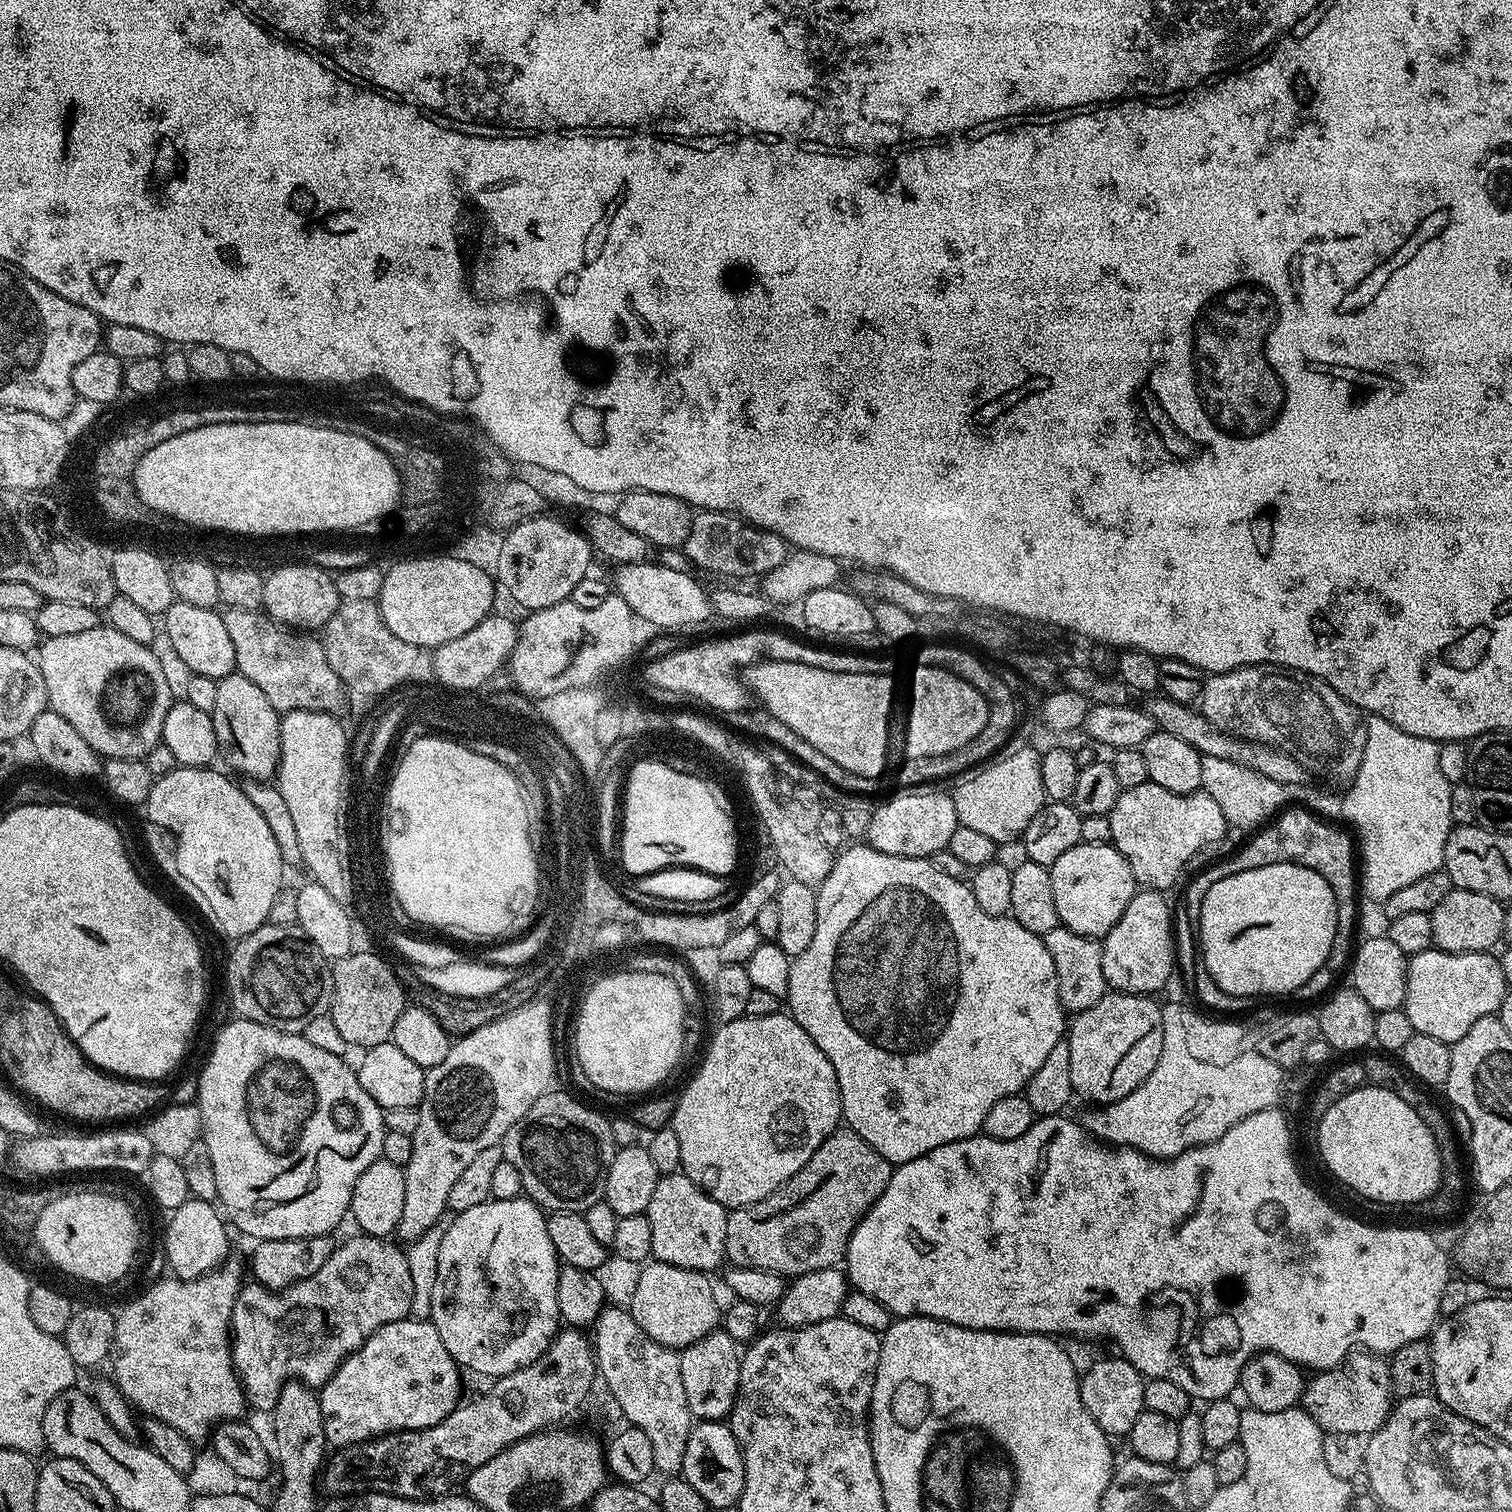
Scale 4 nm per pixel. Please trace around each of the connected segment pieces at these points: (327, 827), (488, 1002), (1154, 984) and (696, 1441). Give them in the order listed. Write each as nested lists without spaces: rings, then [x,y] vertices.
[[[314,710],[283,713],[280,718],[280,766],[274,780],[293,818],[303,867],[308,867],[314,883],[323,886],[338,903],[348,906],[353,903],[356,886],[345,874],[336,816],[341,769],[350,764],[350,736],[344,733],[336,719],[333,713]]]
[[[415,970],[407,971],[399,973],[400,983],[404,986],[407,999],[415,1007],[426,1010],[426,1014],[432,1015],[434,1022],[438,1022],[438,1026],[442,1026],[442,1030],[446,1030],[446,1034],[450,1038],[464,1037],[488,1023],[502,1019],[504,1015],[518,1011],[525,1004],[533,1001],[537,995],[536,987],[541,983],[539,976],[529,977],[524,972],[513,977],[510,987],[504,988],[504,992],[486,994],[482,998],[458,998],[454,994],[442,994],[442,990],[434,990],[434,986],[426,986],[426,982],[422,982],[422,978],[418,978]]]
[[[1140,890],[1102,940],[1102,974],[1113,992],[1156,994],[1172,976],[1172,912],[1156,890]]]
[[[702,1420],[693,1423],[690,1438],[686,1438],[686,1454],[682,1458],[680,1472],[683,1479],[694,1490],[698,1490],[709,1509],[735,1509],[742,1498],[746,1470],[740,1443],[731,1427],[718,1420]]]

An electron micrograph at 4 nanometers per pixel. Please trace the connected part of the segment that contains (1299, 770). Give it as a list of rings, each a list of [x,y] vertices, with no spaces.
[[[1163,694],[1155,695],[1147,700],[1150,701],[1145,702],[1144,709],[1161,731],[1173,734],[1184,742],[1190,742],[1203,755],[1237,762],[1270,778],[1270,780],[1274,780],[1274,782],[1301,784],[1305,781],[1306,770],[1304,766],[1288,753],[1271,745],[1243,740],[1240,737],[1222,732],[1191,705],[1174,702],[1173,699]]]

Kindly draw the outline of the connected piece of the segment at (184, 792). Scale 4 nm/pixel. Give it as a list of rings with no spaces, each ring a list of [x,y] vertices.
[[[177,766],[170,774],[155,777],[150,794],[142,805],[142,811],[144,811],[143,815],[147,820],[160,820],[160,824],[168,824],[168,828],[172,828],[172,832],[176,832],[176,836],[180,836],[180,872],[184,872],[184,876],[188,876],[188,880],[194,881],[200,887],[200,892],[204,892],[204,896],[208,896],[212,908],[216,908],[216,916],[222,926],[219,935],[224,938],[229,936],[229,941],[235,942],[268,923],[270,906],[274,903],[274,898],[278,898],[280,889],[286,884],[286,880],[284,880],[286,865],[280,853],[278,842],[274,842],[274,833],[270,830],[266,818],[262,818],[260,811],[254,807],[254,802],[250,802],[250,798],[246,798],[246,794],[242,794],[240,785],[235,779],[233,781],[227,780],[222,773],[215,772],[214,769],[215,767],[212,766],[206,768],[181,768]]]

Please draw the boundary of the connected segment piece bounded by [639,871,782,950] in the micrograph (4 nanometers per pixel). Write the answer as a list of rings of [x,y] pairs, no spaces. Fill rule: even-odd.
[[[779,871],[776,872],[762,873],[741,896],[737,895],[733,899],[729,908],[722,910],[718,914],[702,914],[701,916],[693,916],[691,914],[683,916],[641,915],[639,917],[641,919],[640,932],[646,939],[653,940],[656,943],[653,945],[663,946],[668,950],[676,950],[672,948],[685,950],[698,946],[716,948],[722,946],[722,942],[726,942],[726,938],[728,935],[734,934],[734,930],[742,930],[742,926],[755,924],[759,912],[762,911],[762,906],[766,906],[766,902],[776,899],[776,894],[780,891],[782,883],[781,873]],[[660,944],[665,944],[665,946]]]

